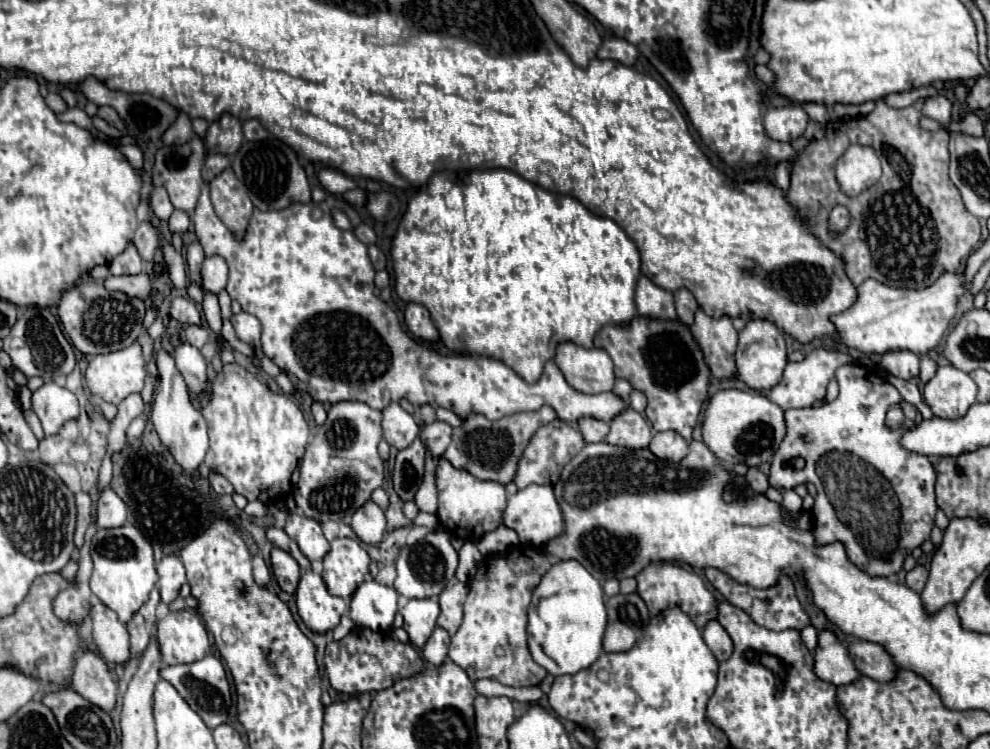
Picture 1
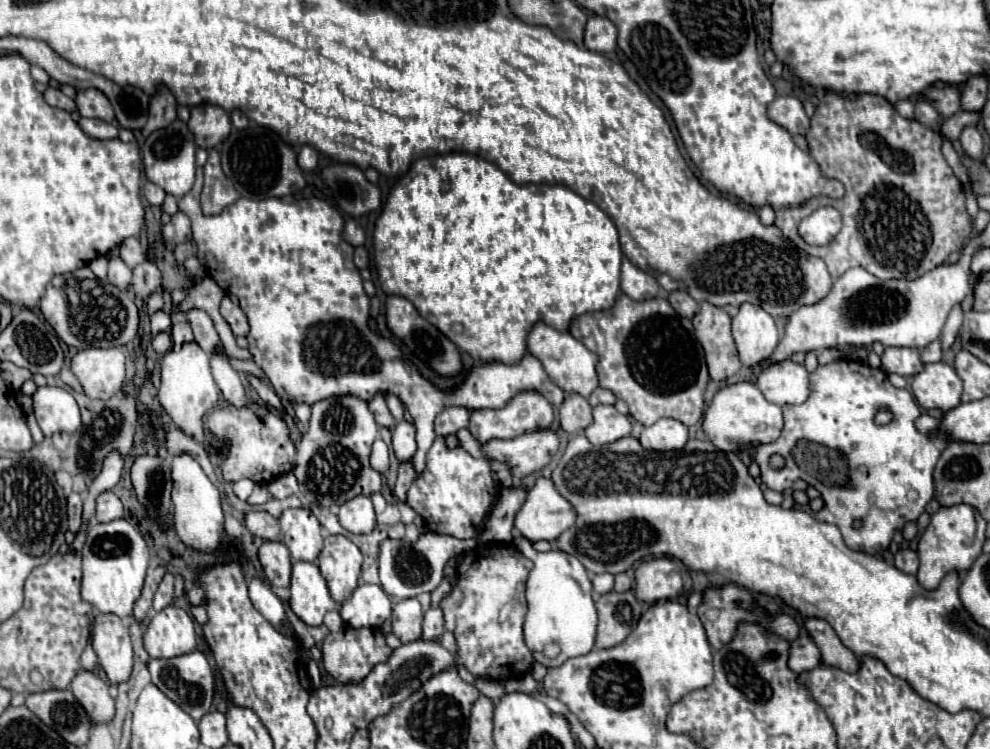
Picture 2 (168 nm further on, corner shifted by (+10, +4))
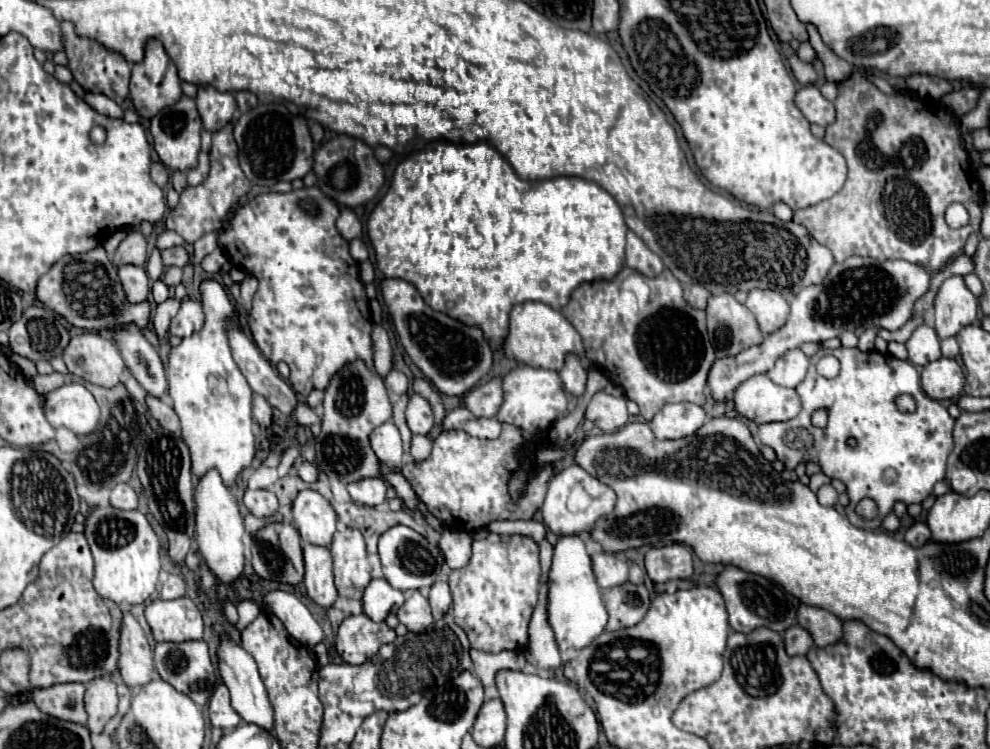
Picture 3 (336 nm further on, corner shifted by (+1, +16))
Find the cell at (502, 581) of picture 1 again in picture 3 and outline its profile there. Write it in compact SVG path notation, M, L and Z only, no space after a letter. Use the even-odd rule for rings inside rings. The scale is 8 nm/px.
M514 536L510 542L472 542L472 558L464 568L448 576L454 598L452 614L456 624L466 632L472 648L498 654L502 650L524 652L528 646L528 626L538 604L540 560L538 544L528 536Z

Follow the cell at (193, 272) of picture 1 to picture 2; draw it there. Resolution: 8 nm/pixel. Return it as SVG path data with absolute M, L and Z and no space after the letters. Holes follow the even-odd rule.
M217 354L211 356L211 370L213 370L213 378L217 386L223 392L223 398L235 408L247 406L247 394L241 384L241 378L231 368L231 364L225 360L225 356L217 356Z

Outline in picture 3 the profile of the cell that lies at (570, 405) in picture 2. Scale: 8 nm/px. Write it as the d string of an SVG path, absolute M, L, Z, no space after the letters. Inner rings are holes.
M570 356L570 360L566 360L566 368L562 368L560 380L564 384L564 390L572 396L582 396L586 392L586 368L582 366L580 360L574 360L574 356Z

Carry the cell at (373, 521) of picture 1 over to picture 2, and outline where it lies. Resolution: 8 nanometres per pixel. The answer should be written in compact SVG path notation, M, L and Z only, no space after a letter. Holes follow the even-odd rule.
M355 496L353 500L341 504L339 522L353 534L369 534L375 526L375 510L371 498Z

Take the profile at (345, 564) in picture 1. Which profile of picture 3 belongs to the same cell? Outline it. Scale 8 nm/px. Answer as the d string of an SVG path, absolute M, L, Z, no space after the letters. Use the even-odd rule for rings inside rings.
M340 528L334 534L330 546L334 558L334 578L338 594L344 598L362 598L366 584L370 582L370 564L366 542L354 528Z

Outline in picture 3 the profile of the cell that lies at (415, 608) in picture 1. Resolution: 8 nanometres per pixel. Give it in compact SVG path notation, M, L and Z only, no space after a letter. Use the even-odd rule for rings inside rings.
M416 590L406 602L404 606L396 612L398 620L410 630L410 632L422 632L426 630L434 620L432 620L432 614L430 614L430 604L428 604L428 598Z

